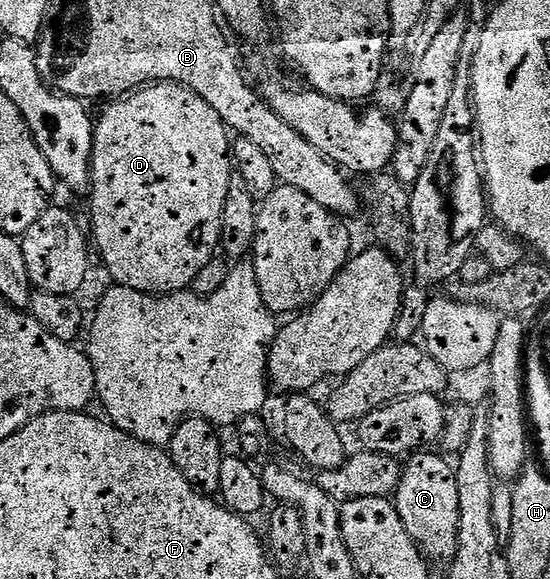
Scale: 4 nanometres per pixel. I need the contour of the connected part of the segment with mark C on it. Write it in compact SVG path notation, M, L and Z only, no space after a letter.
M419 450L413 453L405 461L392 503L404 522L404 530L408 530L411 538L418 543L418 551L423 556L431 561L453 560L458 549L460 497L456 491L456 478L451 461L449 464L448 461L433 456L430 450Z

